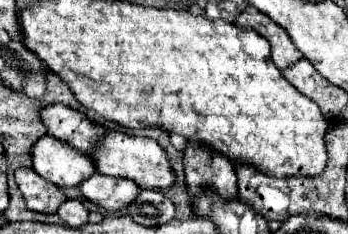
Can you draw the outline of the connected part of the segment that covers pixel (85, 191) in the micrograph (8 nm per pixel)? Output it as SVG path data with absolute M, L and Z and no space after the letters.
M93 173L87 181L79 185L79 189L81 195L85 195L85 199L107 211L123 209L139 193L139 187L133 181L121 177L107 177L101 173Z

